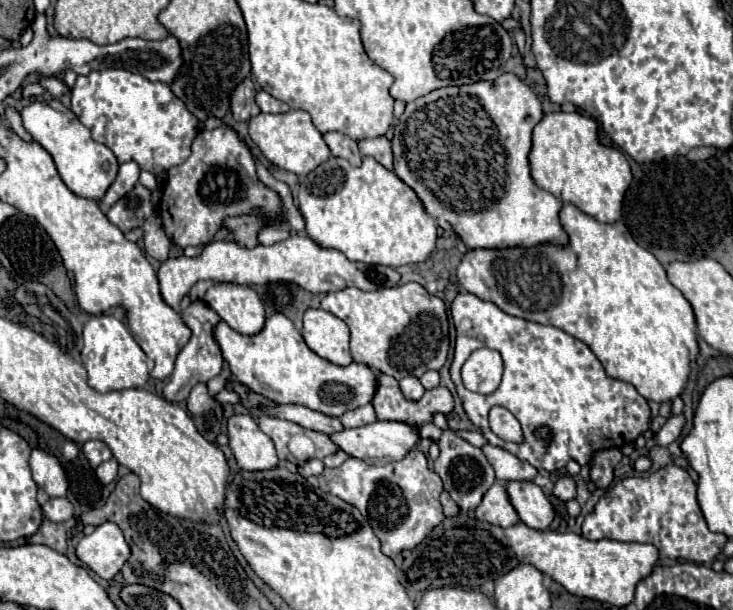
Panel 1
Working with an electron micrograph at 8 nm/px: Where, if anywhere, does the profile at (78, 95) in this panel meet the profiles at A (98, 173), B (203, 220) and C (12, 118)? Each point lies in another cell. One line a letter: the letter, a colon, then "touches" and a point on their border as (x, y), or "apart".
A: touches (92, 137)
B: touches (187, 156)
C: apart

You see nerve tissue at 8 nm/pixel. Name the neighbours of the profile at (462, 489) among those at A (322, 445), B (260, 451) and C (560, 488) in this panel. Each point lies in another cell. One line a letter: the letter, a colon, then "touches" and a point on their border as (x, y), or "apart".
A: apart
B: apart
C: apart

